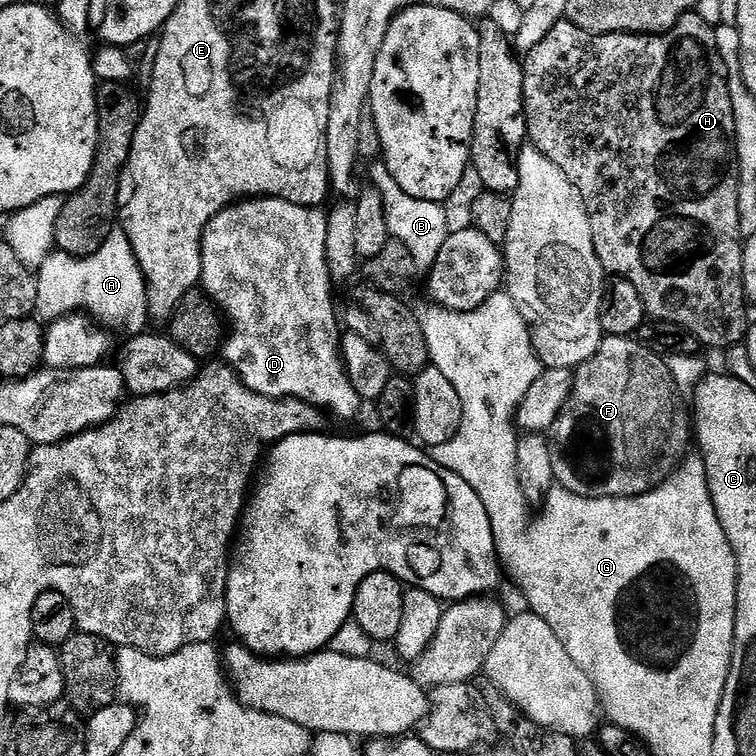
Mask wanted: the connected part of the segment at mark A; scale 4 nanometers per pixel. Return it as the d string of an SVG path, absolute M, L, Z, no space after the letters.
M125 234L109 236L92 256L76 257L56 250L45 258L36 276L36 312L41 319L51 322L83 312L106 326L123 322L123 328L130 334L138 334L147 327L148 288L136 256Z

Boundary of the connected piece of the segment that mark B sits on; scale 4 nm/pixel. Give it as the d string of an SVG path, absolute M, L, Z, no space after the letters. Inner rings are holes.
M376 160L372 163L368 174L382 198L380 208L382 216L384 212L384 222L388 230L387 235L406 246L411 257L414 258L417 271L427 272L437 261L438 254L441 252L442 246L445 245L450 231L446 212L443 209L444 206L437 201L420 200L406 194L398 186L398 182L394 181L393 174L390 173L389 167L382 160Z

